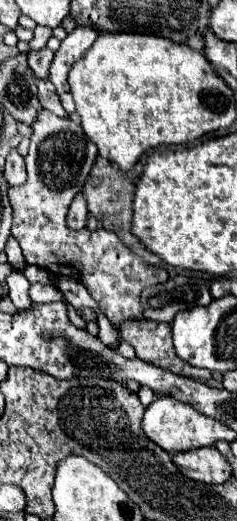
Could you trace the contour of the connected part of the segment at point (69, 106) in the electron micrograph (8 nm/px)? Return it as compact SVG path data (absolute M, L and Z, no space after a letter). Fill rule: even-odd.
M83 26L83 28L75 28L63 42L61 48L55 52L55 58L51 62L49 68L49 80L55 84L55 90L59 94L59 100L65 108L65 112L71 116L75 112L75 104L69 92L69 84L67 84L67 72L71 70L71 66L93 46L93 42L97 40L97 30L91 26Z

